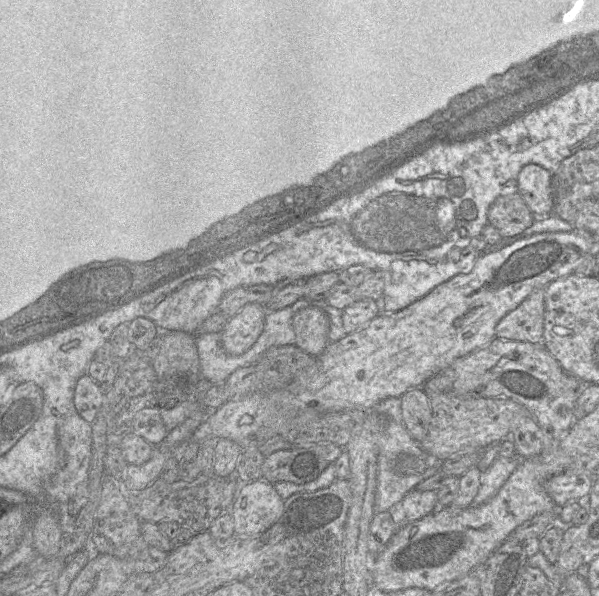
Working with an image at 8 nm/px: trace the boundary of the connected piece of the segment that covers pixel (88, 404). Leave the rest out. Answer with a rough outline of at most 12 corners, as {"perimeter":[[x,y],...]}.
{"perimeter":[[82,376],[74,395],[76,410],[93,423],[102,408],[101,384]]}

